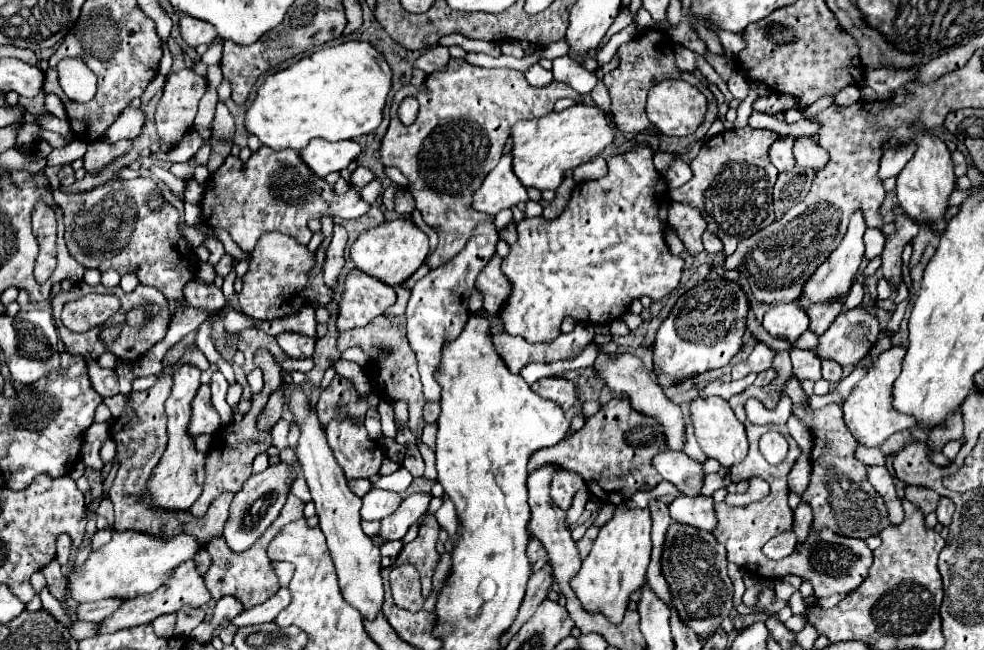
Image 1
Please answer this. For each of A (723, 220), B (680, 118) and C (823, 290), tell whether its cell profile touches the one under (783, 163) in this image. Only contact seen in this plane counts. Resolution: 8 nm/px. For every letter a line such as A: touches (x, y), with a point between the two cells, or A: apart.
A: touches (769, 157)
B: apart
C: apart

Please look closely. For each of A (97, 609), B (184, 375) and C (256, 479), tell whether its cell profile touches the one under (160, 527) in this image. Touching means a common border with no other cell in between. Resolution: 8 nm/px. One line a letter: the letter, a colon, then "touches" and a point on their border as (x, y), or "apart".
A: apart
B: touches (161, 457)
C: touches (228, 514)

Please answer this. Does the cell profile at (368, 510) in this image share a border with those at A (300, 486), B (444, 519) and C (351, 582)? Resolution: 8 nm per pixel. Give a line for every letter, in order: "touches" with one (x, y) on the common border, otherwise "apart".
A: apart
B: apart
C: touches (359, 509)

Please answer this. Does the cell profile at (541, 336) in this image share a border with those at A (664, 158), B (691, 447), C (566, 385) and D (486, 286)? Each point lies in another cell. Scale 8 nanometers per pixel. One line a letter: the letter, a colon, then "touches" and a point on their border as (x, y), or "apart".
A: touches (655, 166)
B: apart
C: apart
D: touches (510, 285)

